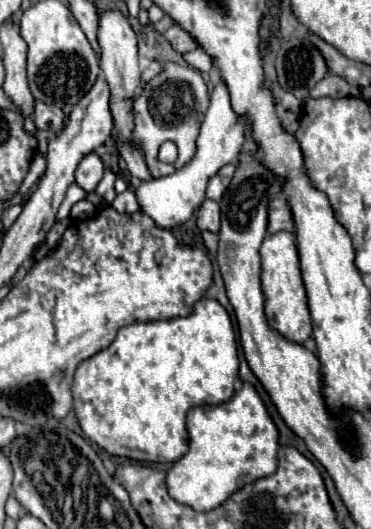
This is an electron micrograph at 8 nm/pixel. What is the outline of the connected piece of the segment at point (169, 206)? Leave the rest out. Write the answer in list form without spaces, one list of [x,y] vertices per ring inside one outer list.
[[[220,81],[210,95],[210,107],[202,121],[202,129],[200,129],[200,135],[196,141],[198,151],[194,155],[194,159],[186,167],[178,169],[172,175],[158,177],[152,181],[142,181],[136,187],[136,197],[138,197],[140,209],[146,215],[150,215],[156,221],[156,225],[160,225],[164,229],[172,229],[174,225],[188,221],[192,217],[194,209],[206,199],[206,185],[208,185],[210,177],[222,165],[238,161],[238,155],[240,155],[240,149],[244,143],[244,127],[246,127],[246,121],[232,111],[228,89]]]

